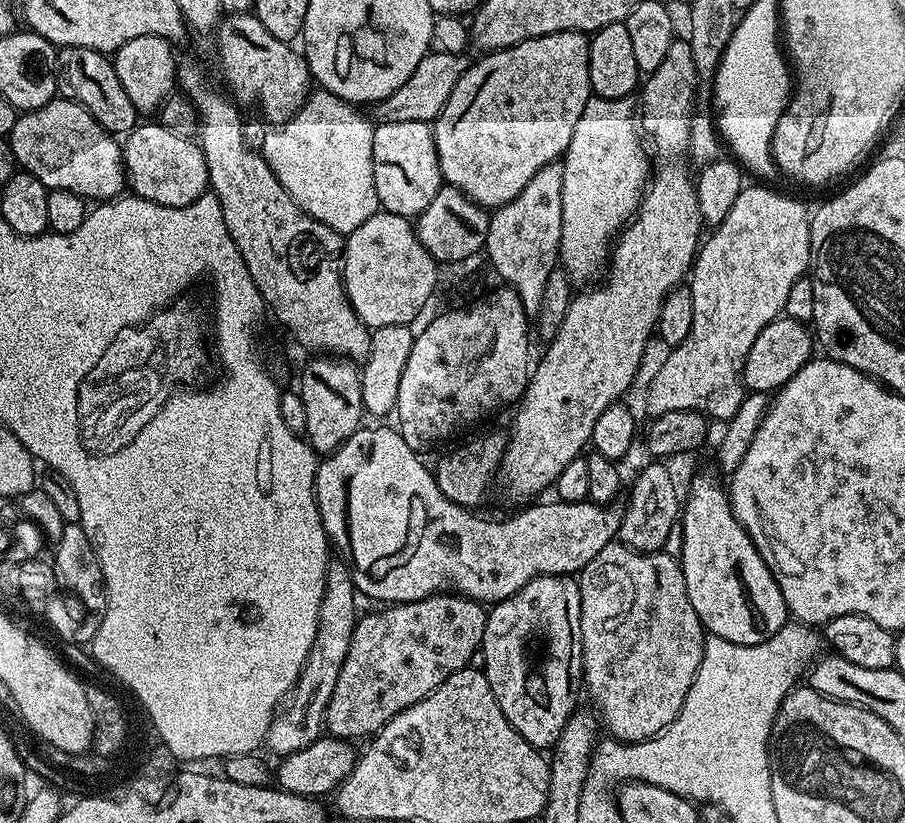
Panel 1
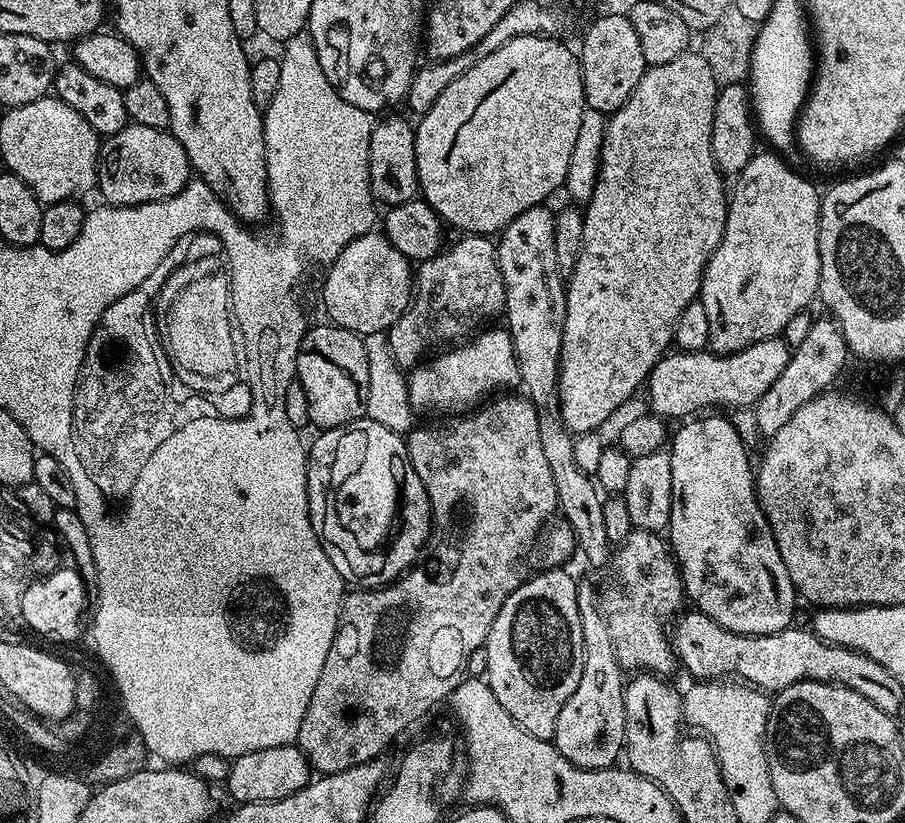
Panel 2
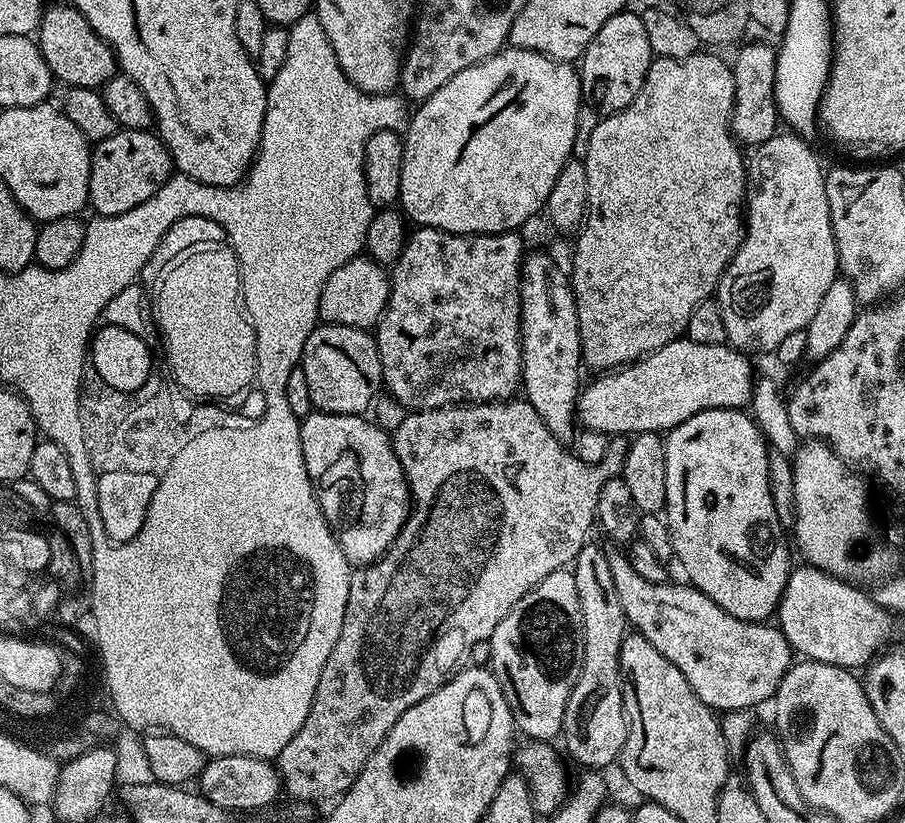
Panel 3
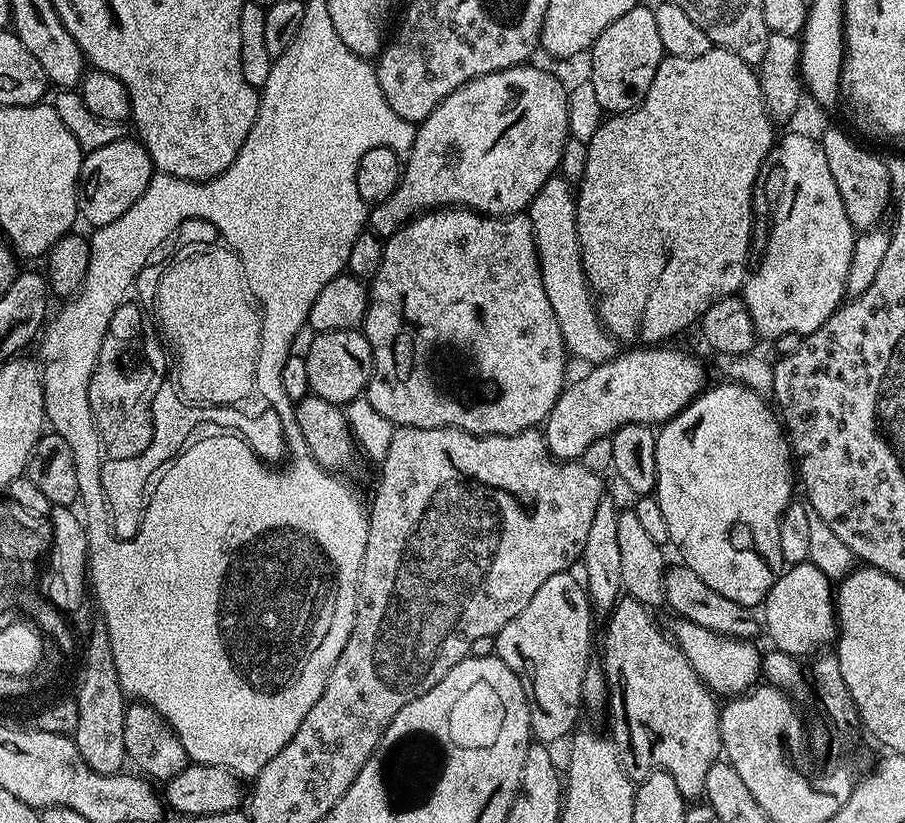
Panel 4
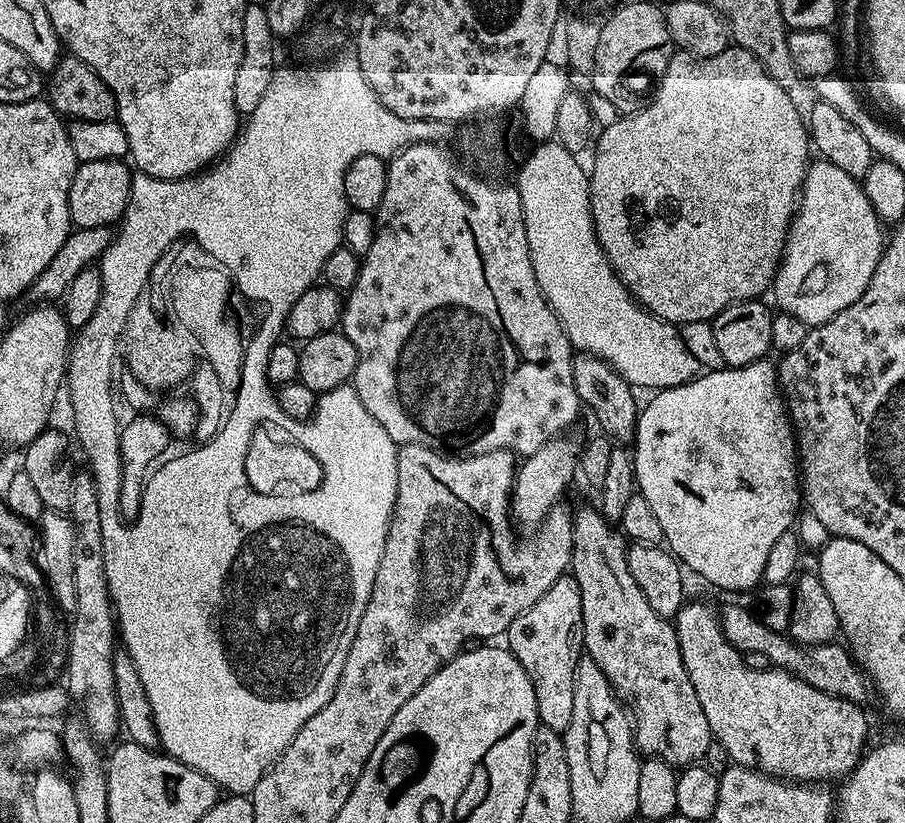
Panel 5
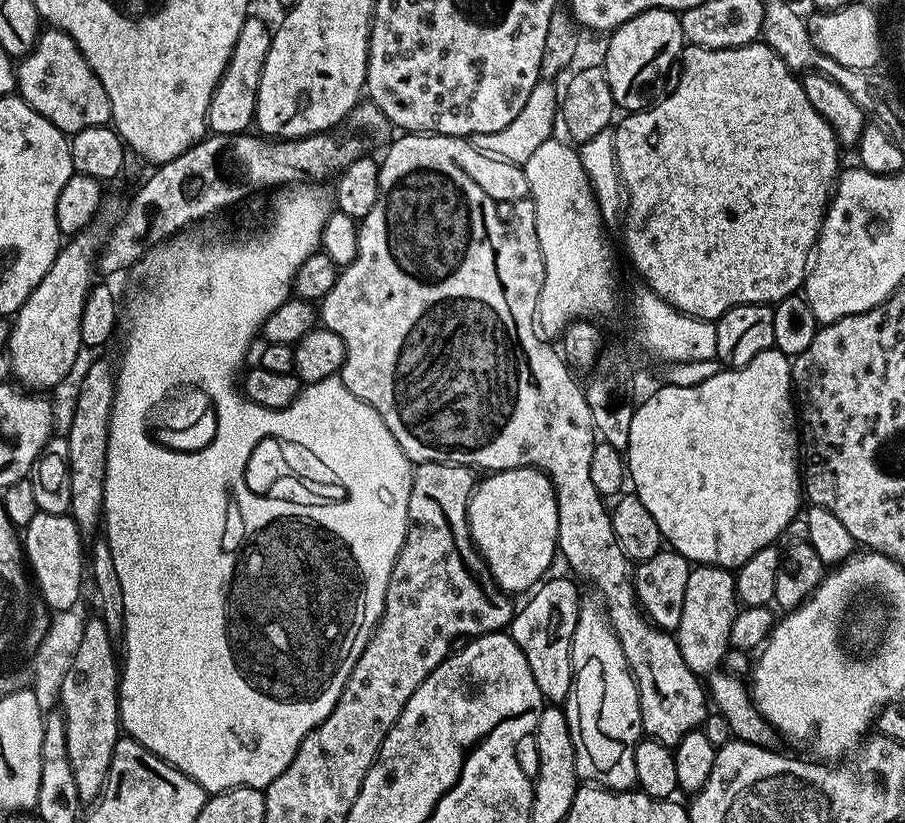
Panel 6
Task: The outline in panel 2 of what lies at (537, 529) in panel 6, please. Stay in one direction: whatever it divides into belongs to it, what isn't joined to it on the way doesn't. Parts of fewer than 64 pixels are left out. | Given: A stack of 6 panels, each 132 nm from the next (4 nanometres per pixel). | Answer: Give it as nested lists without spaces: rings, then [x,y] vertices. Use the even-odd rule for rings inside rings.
[[[773,338],[770,340],[759,340],[757,344],[752,344],[746,350],[742,350],[741,352],[734,352],[731,354],[717,354],[711,350],[705,350],[702,352],[681,352],[679,350],[673,351],[671,354],[665,355],[663,360],[657,362],[654,366],[654,370],[648,376],[646,381],[646,392],[648,388],[648,404],[653,413],[661,418],[673,418],[672,416],[684,416],[680,418],[688,418],[693,415],[692,412],[695,408],[704,408],[700,410],[708,410],[711,404],[729,404],[729,409],[735,410],[737,408],[751,408],[760,399],[762,398],[762,394],[766,394],[766,390],[770,390],[770,386],[774,386],[775,380],[778,378],[778,374],[782,374],[782,370],[786,370],[786,362],[788,361],[790,355],[790,349],[787,344],[784,343],[783,339]]]

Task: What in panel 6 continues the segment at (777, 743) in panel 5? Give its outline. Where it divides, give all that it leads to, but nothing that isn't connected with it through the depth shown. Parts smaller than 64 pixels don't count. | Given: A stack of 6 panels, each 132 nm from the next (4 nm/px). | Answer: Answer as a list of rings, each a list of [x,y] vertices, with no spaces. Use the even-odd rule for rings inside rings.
[[[713,564],[695,565],[690,578],[686,578],[686,599],[682,602],[682,622],[678,622],[674,635],[678,642],[678,650],[682,650],[682,658],[686,658],[686,666],[690,666],[690,670],[695,672],[697,676],[707,678],[716,668],[716,673],[709,680],[706,680],[706,692],[715,711],[724,720],[729,733],[735,739],[768,746],[773,743],[771,741],[772,728],[764,721],[763,714],[756,709],[757,701],[746,687],[745,681],[735,676],[728,676],[723,670],[717,670],[723,665],[724,655],[728,653],[730,647],[730,626],[738,611],[735,590],[736,577],[729,569],[719,568]]]

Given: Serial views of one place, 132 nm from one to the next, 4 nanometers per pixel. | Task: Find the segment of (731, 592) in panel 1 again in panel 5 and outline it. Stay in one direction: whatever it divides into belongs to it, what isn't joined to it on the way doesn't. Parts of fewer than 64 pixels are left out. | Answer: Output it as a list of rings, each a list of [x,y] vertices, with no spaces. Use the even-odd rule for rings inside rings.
[[[771,359],[755,360],[753,364],[747,364],[741,368],[729,368],[727,366],[715,370],[705,371],[696,379],[686,382],[682,386],[674,386],[673,388],[661,388],[655,393],[656,396],[648,405],[639,409],[636,417],[636,435],[634,437],[634,463],[636,466],[636,487],[639,495],[646,498],[646,502],[650,502],[650,510],[654,510],[654,514],[658,517],[658,523],[662,526],[662,534],[664,535],[664,544],[669,552],[681,561],[685,569],[688,568],[696,576],[701,576],[708,584],[713,584],[716,588],[721,588],[724,592],[748,592],[757,583],[758,585],[764,579],[764,571],[766,570],[766,558],[770,555],[770,549],[774,546],[774,542],[778,542],[778,538],[782,538],[782,534],[786,534],[797,523],[798,513],[802,508],[802,477],[798,471],[798,449],[796,446],[796,438],[792,427],[791,419],[788,415],[788,410],[784,402],[783,395],[780,391],[778,383],[778,368],[775,363],[771,364]]]

